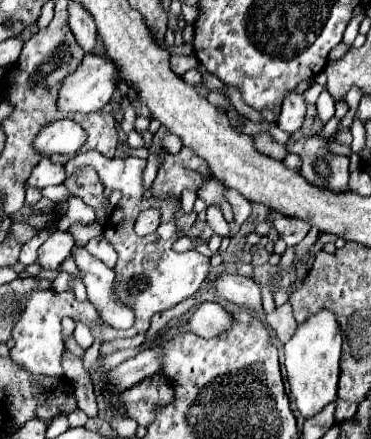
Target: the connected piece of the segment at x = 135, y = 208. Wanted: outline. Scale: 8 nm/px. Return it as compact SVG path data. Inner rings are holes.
M84 152L84 154L76 154L74 158L68 160L66 164L66 174L72 176L78 172L78 168L84 166L92 166L102 184L110 190L120 190L122 198L116 204L112 216L108 218L106 226L104 226L104 236L108 238L108 242L114 246L114 250L118 252L118 262L116 262L116 292L118 298L124 304L130 304L130 308L134 308L136 312L136 322L130 330L114 330L106 324L102 324L102 340L116 340L116 338L132 338L138 332L146 332L150 328L150 318L156 312L164 312L172 306L176 306L178 302L186 300L188 296L192 296L200 284L206 280L208 272L210 272L210 258L200 254L198 250L188 250L188 252L174 252L174 242L178 240L178 226L176 226L176 212L180 206L180 200L176 196L168 196L168 198L144 198L144 184L142 184L142 174L146 168L146 160L142 158L106 158L100 152ZM144 208L158 208L162 212L162 222L158 226L158 230L150 236L136 236L134 234L134 220L138 216L140 210Z

